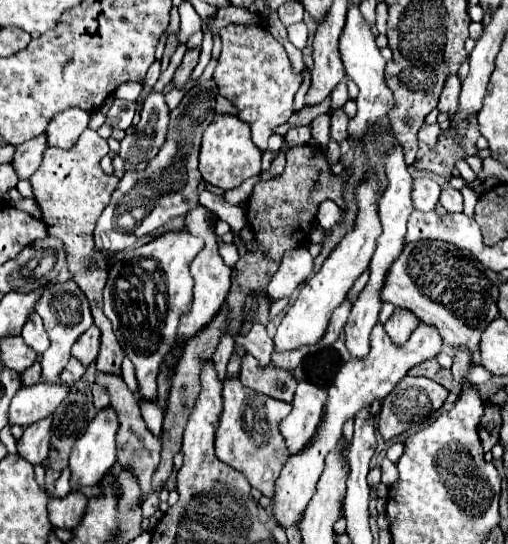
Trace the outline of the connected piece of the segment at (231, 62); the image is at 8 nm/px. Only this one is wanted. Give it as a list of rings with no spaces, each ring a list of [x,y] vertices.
[[[260,17],[248,25],[230,23],[218,29],[218,35],[222,39],[222,53],[214,71],[218,93],[238,109],[238,117],[252,127],[252,141],[258,149],[266,151],[274,127],[286,123],[292,115],[292,101],[302,75],[292,71],[286,49],[272,37]]]

